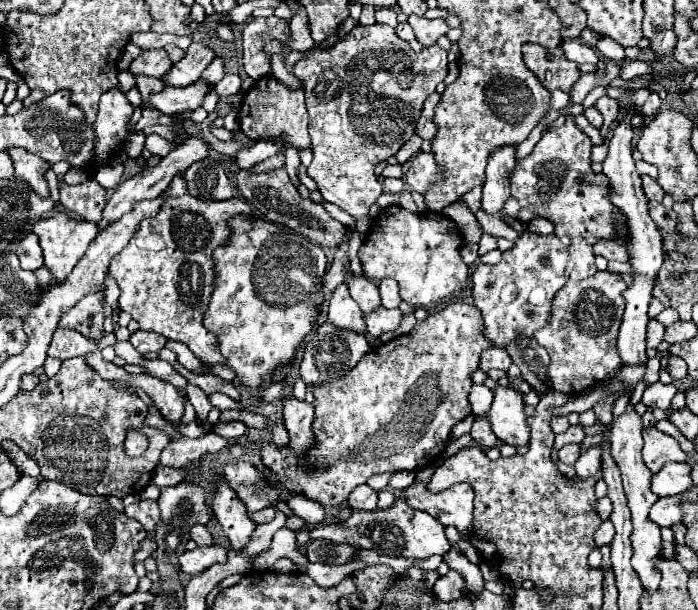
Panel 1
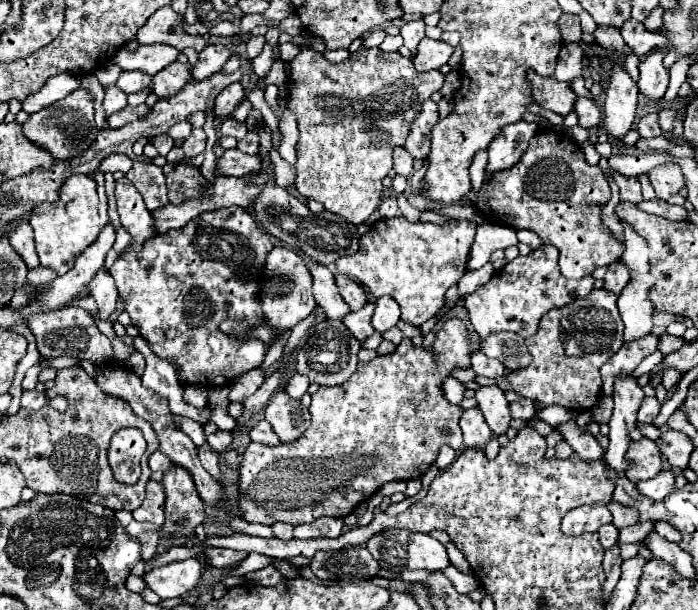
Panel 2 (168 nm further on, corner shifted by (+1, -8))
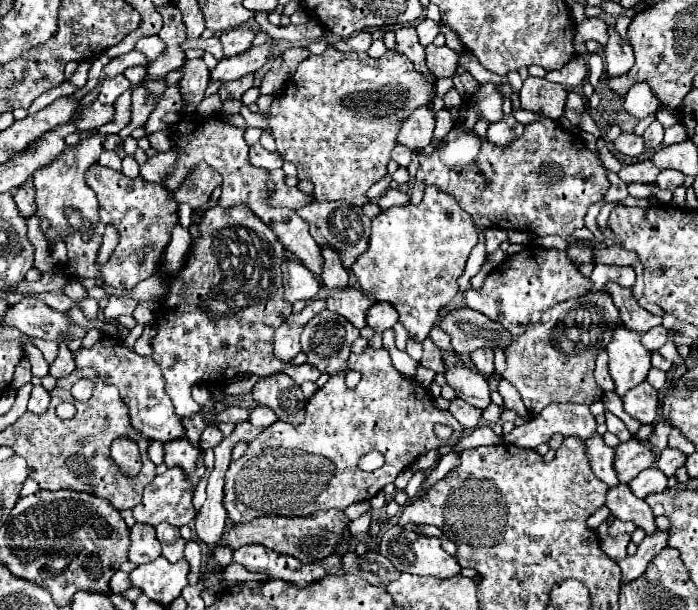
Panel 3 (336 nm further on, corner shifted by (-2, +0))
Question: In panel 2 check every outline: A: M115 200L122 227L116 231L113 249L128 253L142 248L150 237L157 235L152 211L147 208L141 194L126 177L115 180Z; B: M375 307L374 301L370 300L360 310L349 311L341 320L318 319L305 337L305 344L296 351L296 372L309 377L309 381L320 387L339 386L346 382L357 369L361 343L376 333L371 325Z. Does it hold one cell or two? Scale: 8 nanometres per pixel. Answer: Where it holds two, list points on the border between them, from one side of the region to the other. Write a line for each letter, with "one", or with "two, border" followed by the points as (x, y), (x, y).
A: two, border (121, 227), (130, 236), (123, 250), (124, 252)
B: two, border (341, 320), (350, 331), (361, 342)

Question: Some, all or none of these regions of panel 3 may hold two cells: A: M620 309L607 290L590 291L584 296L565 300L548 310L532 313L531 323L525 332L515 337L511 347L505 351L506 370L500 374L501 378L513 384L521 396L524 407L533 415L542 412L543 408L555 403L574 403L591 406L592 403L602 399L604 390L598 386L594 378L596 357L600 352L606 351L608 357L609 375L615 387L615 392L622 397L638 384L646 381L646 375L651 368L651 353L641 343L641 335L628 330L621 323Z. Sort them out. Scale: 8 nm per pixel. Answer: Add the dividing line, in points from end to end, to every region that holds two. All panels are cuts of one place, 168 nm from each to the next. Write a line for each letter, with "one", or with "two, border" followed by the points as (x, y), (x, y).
A: two, border (620, 323), (615, 327), (605, 350)

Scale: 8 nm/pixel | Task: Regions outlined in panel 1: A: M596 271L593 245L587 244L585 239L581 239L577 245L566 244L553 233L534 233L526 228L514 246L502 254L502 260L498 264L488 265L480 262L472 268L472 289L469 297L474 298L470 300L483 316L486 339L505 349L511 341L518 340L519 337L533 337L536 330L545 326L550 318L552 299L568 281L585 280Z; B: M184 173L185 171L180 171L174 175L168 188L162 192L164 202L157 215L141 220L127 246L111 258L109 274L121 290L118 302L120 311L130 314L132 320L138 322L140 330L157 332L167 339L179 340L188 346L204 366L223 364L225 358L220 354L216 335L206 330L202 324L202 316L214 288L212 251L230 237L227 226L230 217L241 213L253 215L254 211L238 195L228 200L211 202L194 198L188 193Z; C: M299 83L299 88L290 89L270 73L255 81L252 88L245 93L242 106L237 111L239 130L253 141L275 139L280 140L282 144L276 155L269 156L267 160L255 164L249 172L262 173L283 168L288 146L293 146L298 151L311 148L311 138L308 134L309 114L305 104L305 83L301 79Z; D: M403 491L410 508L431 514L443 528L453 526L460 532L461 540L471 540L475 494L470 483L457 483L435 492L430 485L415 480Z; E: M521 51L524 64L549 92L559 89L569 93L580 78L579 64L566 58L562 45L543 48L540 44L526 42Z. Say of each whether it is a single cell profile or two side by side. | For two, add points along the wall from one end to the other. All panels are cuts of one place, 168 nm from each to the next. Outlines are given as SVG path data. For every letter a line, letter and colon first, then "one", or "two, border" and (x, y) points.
A: one
B: one
C: one
D: one
E: one

